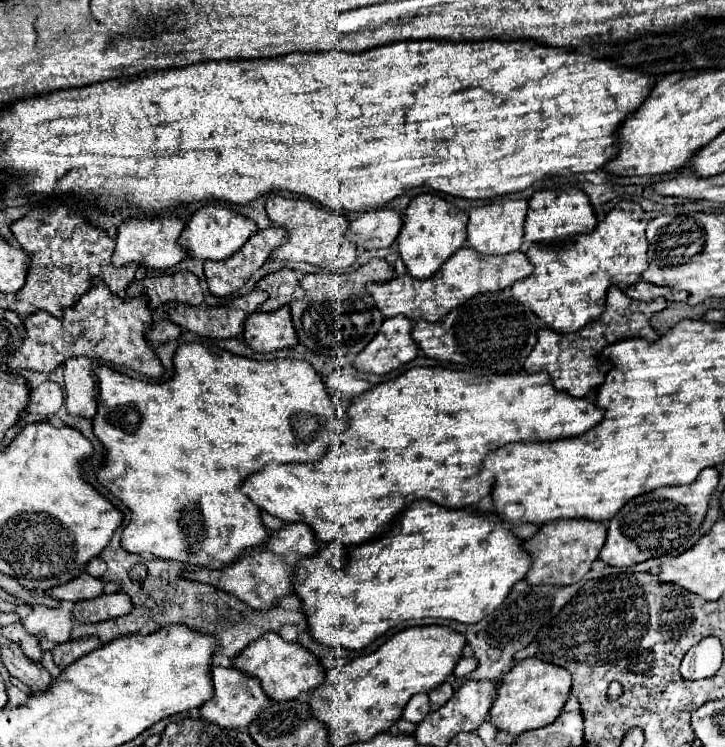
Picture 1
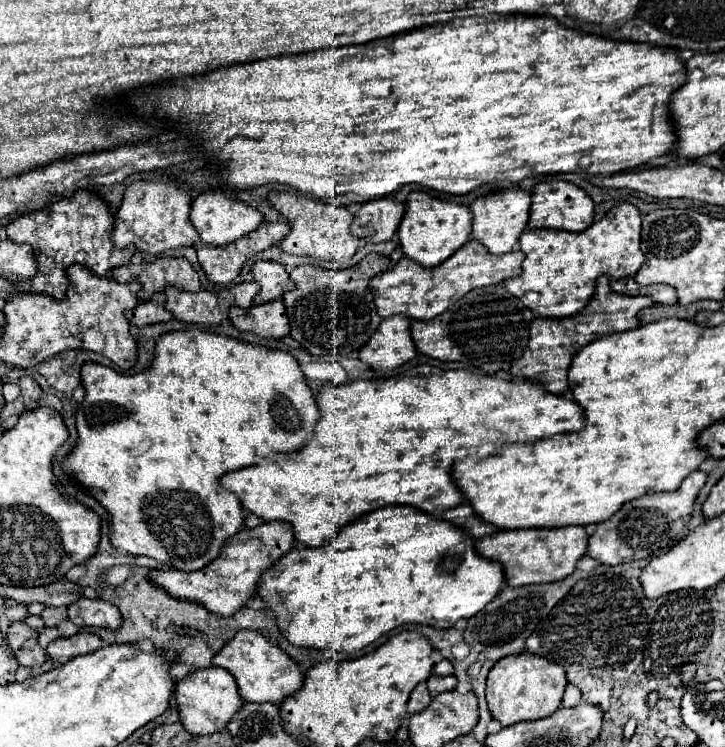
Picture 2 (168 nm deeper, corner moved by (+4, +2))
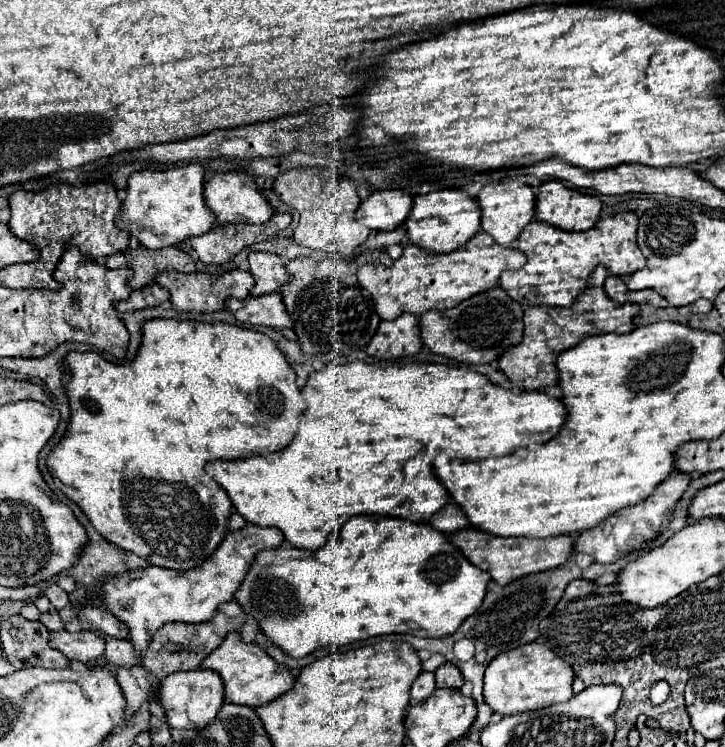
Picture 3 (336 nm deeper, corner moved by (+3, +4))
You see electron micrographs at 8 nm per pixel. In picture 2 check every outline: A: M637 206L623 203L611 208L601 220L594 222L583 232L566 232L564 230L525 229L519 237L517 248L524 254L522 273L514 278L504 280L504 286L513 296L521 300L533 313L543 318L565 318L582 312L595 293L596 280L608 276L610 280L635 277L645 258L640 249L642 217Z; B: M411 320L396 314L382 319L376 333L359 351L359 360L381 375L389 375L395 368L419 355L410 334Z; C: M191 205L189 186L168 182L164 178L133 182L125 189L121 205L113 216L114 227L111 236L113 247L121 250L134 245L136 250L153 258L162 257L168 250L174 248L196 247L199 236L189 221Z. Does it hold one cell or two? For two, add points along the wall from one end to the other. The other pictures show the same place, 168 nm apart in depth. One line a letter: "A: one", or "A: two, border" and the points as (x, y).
A: one
B: one
C: one

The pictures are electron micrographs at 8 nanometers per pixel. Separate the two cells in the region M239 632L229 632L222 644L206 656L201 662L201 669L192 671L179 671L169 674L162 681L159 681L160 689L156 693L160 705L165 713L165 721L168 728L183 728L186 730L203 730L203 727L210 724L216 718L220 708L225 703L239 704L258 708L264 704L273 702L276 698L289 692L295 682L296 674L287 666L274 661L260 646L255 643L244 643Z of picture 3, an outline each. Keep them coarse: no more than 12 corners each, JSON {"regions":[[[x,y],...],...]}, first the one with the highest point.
{"regions":[[[239,632],[201,662],[225,703],[255,709],[289,692],[296,674]],[[213,670],[174,672],[156,695],[168,728],[203,730],[225,704]]]}

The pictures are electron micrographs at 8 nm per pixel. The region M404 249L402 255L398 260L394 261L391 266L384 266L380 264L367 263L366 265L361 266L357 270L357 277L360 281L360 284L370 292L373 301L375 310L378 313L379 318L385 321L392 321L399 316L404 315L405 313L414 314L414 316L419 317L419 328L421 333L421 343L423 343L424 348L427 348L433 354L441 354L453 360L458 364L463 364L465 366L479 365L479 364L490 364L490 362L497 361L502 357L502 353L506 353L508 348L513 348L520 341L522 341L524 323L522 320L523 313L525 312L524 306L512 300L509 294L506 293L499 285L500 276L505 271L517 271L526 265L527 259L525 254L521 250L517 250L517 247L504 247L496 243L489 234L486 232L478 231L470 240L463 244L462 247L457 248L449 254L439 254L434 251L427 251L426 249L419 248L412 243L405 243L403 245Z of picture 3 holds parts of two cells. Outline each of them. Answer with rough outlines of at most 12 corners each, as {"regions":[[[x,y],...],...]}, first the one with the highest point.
{"regions":[[[478,231],[357,270],[379,318],[447,310],[527,259]],[[500,285],[419,316],[421,343],[465,366],[522,341]]]}

